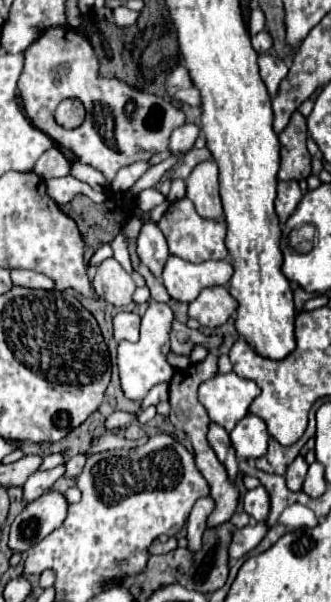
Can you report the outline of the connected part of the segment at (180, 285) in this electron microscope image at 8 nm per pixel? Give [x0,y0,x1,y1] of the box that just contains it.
[163,255,231,303]

